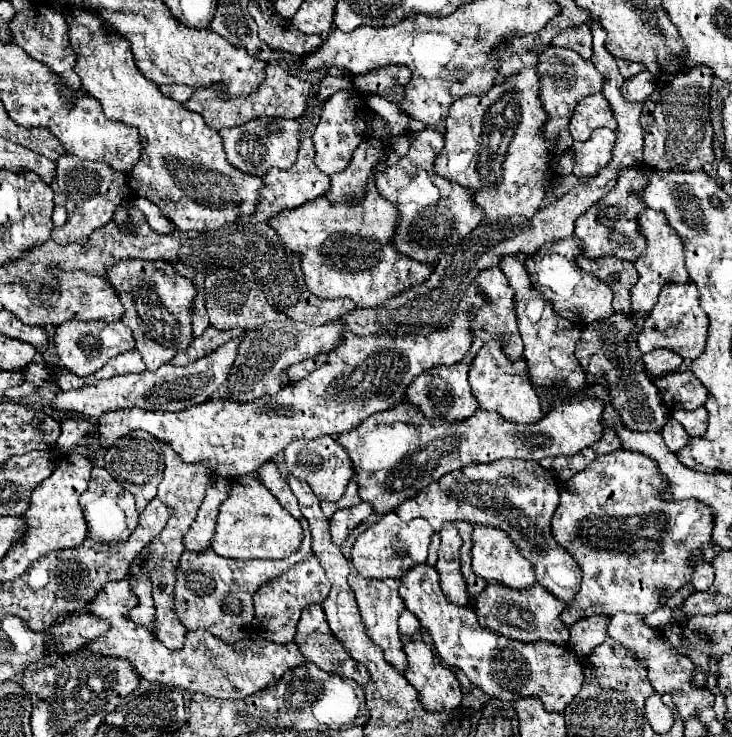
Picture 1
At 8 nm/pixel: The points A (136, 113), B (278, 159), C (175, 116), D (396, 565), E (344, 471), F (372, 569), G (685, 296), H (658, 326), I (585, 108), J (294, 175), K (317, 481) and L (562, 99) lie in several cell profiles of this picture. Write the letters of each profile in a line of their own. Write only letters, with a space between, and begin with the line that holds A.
A C
B
D F
E K
G H
I
J
L

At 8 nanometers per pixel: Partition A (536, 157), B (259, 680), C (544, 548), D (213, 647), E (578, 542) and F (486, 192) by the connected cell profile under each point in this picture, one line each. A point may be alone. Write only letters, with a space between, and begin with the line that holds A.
A F
B D
C
E

